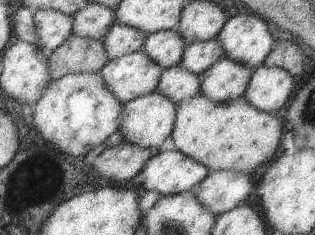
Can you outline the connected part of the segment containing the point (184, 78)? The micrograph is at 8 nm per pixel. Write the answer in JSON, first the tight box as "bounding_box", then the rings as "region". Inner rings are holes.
{"bounding_box":[156,65,200,106],"region":[[[180,65],[167,68],[161,74],[156,91],[177,106],[185,98],[195,97],[200,93],[199,76]]]}

